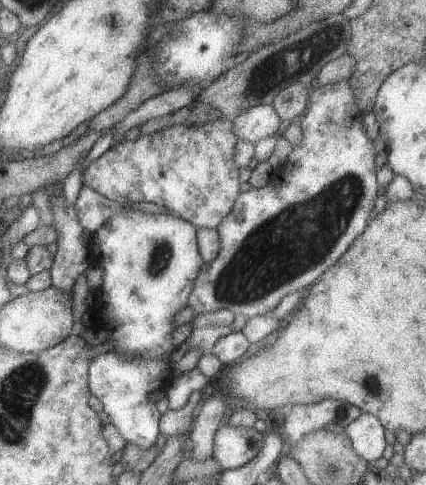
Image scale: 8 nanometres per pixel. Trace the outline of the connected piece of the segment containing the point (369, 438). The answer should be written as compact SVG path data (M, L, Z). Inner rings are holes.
M365 413L351 421L345 428L345 432L355 452L369 464L373 464L382 457L386 449L384 429L382 422L375 415Z

